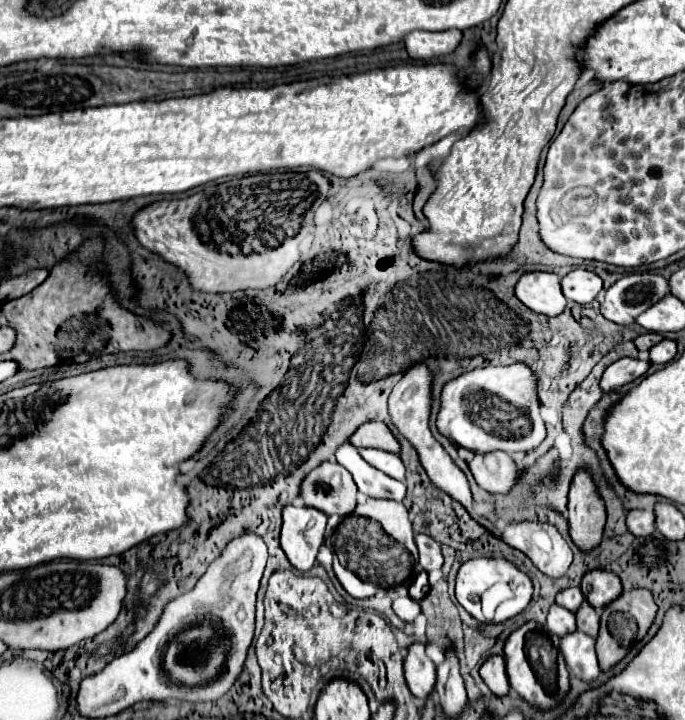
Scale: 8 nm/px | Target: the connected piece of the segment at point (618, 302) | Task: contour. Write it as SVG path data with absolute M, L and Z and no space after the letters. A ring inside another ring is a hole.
M654 272L628 274L606 290L604 302L600 300L600 314L614 324L628 326L638 314L664 298L668 290L668 280Z

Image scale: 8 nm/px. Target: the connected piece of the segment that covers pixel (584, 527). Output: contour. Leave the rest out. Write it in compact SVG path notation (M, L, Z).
M588 472L574 476L568 500L566 518L570 538L582 552L592 552L602 542L606 510Z

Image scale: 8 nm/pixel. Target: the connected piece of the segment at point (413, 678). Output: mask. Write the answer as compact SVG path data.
M412 644L408 648L408 654L404 658L404 678L416 698L426 700L432 694L436 684L436 666L426 656L424 644Z

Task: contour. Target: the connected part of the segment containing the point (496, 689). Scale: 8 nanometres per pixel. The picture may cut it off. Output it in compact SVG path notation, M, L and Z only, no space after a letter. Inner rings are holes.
M490 656L482 668L480 676L486 682L486 686L496 694L496 696L506 696L510 692L510 682L506 676L506 662L504 656Z

